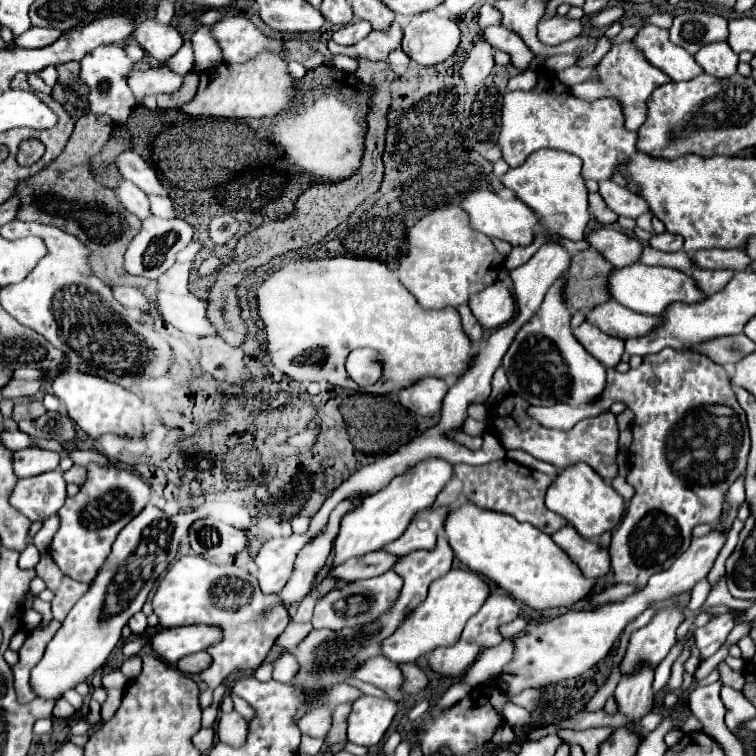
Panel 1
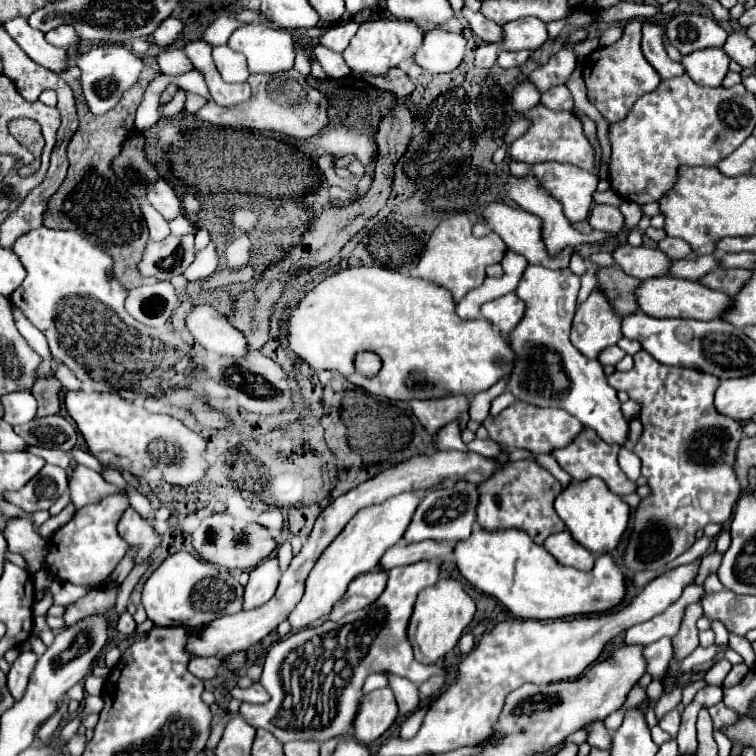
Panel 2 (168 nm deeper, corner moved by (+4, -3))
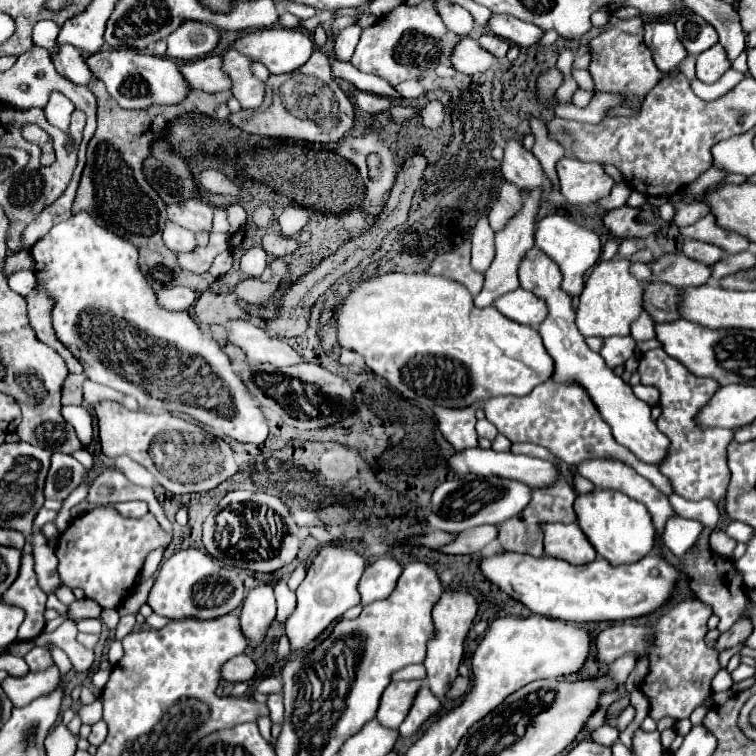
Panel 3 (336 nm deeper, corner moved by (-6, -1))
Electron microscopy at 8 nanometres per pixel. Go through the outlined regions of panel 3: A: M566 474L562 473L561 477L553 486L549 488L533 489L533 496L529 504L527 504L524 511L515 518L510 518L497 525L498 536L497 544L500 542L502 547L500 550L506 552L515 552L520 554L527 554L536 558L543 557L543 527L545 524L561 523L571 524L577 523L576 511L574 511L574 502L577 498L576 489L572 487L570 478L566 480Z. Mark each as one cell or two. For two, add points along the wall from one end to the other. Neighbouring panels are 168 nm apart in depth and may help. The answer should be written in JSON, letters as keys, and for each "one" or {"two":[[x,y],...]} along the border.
{"A":"one"}

